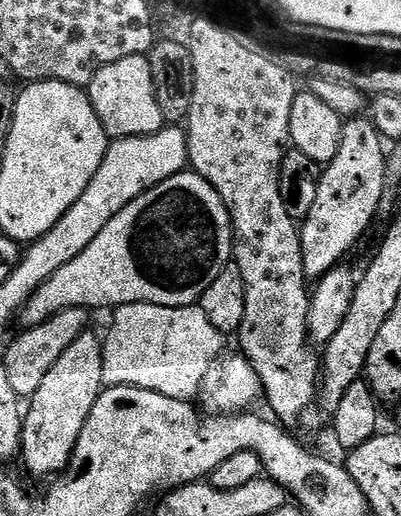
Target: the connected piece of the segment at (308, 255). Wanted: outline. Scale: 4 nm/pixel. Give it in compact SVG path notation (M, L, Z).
M357 117L345 122L338 153L323 168L314 209L299 224L305 275L319 277L341 266L340 258L367 233L380 210L385 158L385 144L371 118Z

